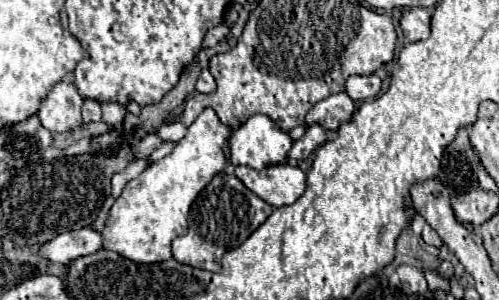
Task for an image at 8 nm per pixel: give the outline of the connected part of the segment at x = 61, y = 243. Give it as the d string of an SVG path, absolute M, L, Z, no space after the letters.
M84 227L78 231L62 233L50 243L42 245L40 255L54 263L72 263L78 257L92 255L102 249L102 241L102 233L98 233L94 227Z

